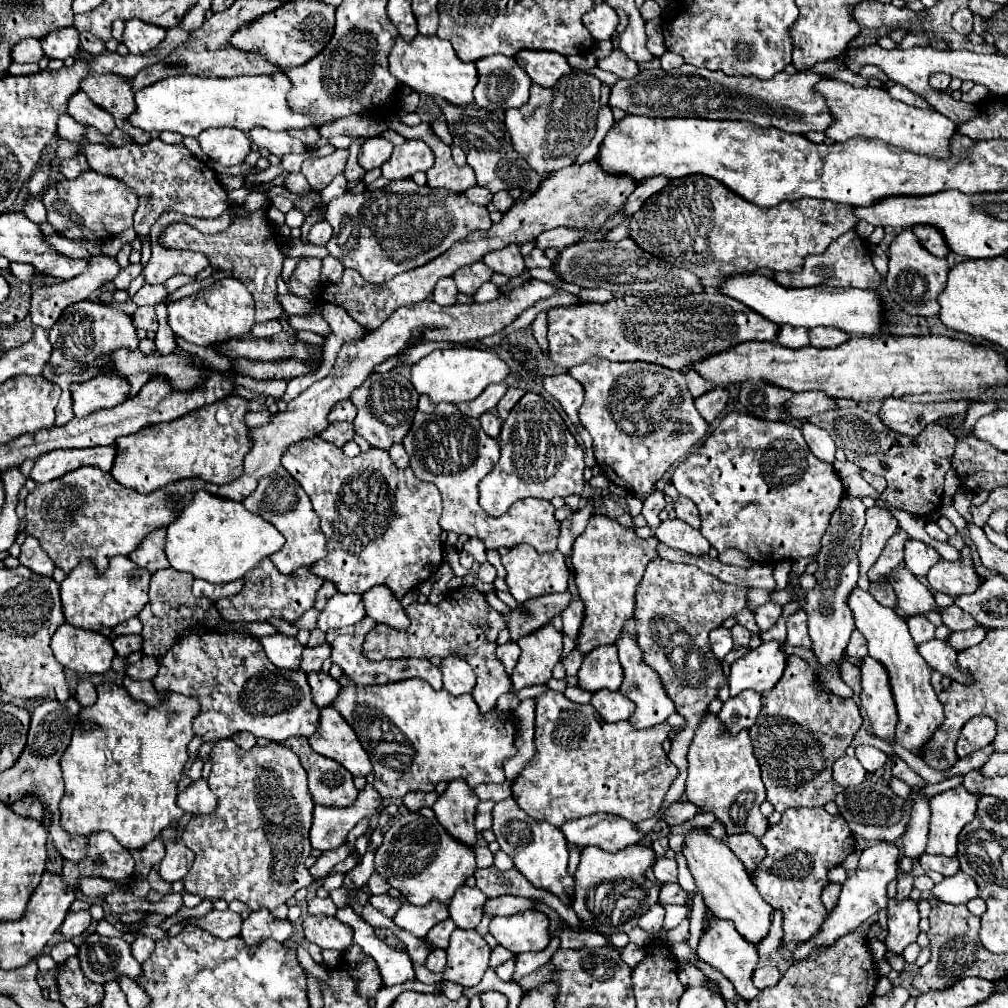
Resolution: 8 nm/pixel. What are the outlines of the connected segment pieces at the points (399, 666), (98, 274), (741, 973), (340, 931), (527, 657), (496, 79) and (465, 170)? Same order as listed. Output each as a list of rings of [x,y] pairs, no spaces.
[[[362,618],[362,622],[356,622],[354,626],[346,626],[346,628],[338,628],[338,630],[330,630],[326,634],[326,640],[332,644],[332,662],[338,664],[342,668],[344,674],[348,674],[348,678],[354,684],[390,684],[390,682],[400,682],[400,680],[408,680],[408,678],[422,678],[426,680],[434,690],[442,690],[442,674],[440,668],[432,666],[426,658],[418,658],[418,660],[382,660],[382,662],[370,662],[368,658],[362,656],[362,642],[366,632],[370,632],[376,626],[376,622],[372,618]]]
[[[100,254],[100,256],[94,256],[88,264],[88,268],[78,274],[78,278],[72,278],[72,280],[64,280],[64,282],[58,282],[58,284],[50,284],[50,286],[42,286],[38,288],[34,294],[32,294],[32,306],[30,306],[30,316],[32,316],[32,324],[34,326],[42,326],[42,328],[52,328],[54,322],[58,320],[60,312],[70,306],[70,304],[76,304],[78,300],[86,300],[90,298],[98,288],[102,288],[106,282],[114,280],[120,272],[120,266],[118,262],[114,262],[114,258],[106,256],[106,254]]]
[[[714,916],[714,922],[710,922],[710,928],[702,934],[700,938],[700,944],[698,944],[698,958],[706,964],[710,964],[712,968],[720,970],[732,984],[734,984],[734,990],[738,992],[740,998],[744,1000],[752,1000],[760,990],[752,984],[752,972],[756,970],[758,962],[760,962],[760,956],[756,952],[756,946],[746,942],[736,930],[734,926],[730,926],[730,922],[726,920],[718,920]]]
[[[306,916],[304,934],[320,948],[334,948],[342,952],[352,944],[354,930],[336,916]]]
[[[546,624],[532,634],[518,640],[522,650],[520,660],[512,672],[512,688],[520,690],[532,684],[544,684],[552,678],[552,668],[560,660],[564,634],[552,624]]]
[[[482,58],[476,62],[476,68],[480,80],[474,88],[474,100],[478,106],[504,112],[506,108],[520,108],[528,100],[530,78],[514,58]]]
[[[388,114],[384,118],[386,126],[396,130],[398,134],[402,134],[404,138],[420,138],[424,140],[432,152],[436,154],[436,162],[434,166],[426,172],[428,174],[428,186],[430,188],[448,188],[452,192],[464,192],[472,186],[476,186],[476,174],[474,170],[464,164],[464,166],[458,166],[454,160],[452,160],[452,154],[450,154],[450,148],[432,132],[430,124],[418,124],[418,126],[404,126],[396,114]]]

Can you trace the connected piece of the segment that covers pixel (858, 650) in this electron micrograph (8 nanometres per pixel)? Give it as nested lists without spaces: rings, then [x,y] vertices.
[[[854,632],[852,638],[850,638],[850,644],[848,644],[846,652],[848,652],[848,656],[852,656],[856,660],[862,660],[868,654],[866,652],[866,638],[862,638],[860,632]]]

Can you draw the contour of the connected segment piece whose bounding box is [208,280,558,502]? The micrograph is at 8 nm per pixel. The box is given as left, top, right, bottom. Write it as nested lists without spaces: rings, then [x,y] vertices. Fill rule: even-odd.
[[[530,280],[528,284],[514,288],[510,294],[500,296],[498,300],[492,300],[492,302],[484,302],[484,304],[474,302],[474,304],[466,304],[466,306],[462,306],[462,304],[438,306],[432,300],[424,300],[424,302],[416,302],[416,304],[398,308],[378,330],[368,332],[368,336],[364,340],[346,342],[342,346],[340,354],[338,354],[336,364],[332,366],[332,370],[326,378],[314,382],[308,390],[298,394],[292,402],[288,402],[286,410],[276,412],[268,424],[252,428],[250,430],[252,448],[244,458],[240,478],[232,480],[228,484],[222,484],[222,486],[208,484],[208,492],[214,494],[214,496],[220,496],[220,498],[242,502],[256,488],[256,484],[262,476],[274,474],[274,470],[280,468],[282,454],[292,444],[302,442],[306,438],[316,438],[328,426],[326,418],[328,418],[328,412],[332,410],[332,406],[336,402],[344,400],[344,398],[350,398],[352,390],[356,390],[368,378],[368,374],[374,370],[374,366],[378,366],[386,358],[404,350],[408,346],[410,334],[414,330],[428,328],[422,342],[426,342],[426,340],[446,340],[446,342],[466,344],[470,340],[480,340],[480,338],[486,338],[486,336],[500,332],[502,328],[512,324],[526,308],[534,306],[538,300],[546,300],[546,298],[554,296],[556,292],[558,292],[558,288],[554,284],[548,284],[548,282],[542,282],[542,280]]]

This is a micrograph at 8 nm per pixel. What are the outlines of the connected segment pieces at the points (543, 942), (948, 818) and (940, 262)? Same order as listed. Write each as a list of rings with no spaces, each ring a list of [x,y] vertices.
[[[526,910],[514,916],[494,916],[490,922],[490,934],[500,946],[512,954],[540,952],[550,944],[548,918],[538,910]]]
[[[964,786],[946,790],[930,798],[930,834],[926,854],[956,856],[960,830],[972,822],[978,796],[966,792]]]
[[[904,230],[896,236],[896,240],[890,244],[890,264],[886,274],[886,290],[890,292],[892,302],[904,310],[906,314],[916,316],[936,316],[938,306],[938,294],[944,290],[948,282],[948,262],[946,258],[932,256],[914,236],[912,230]]]

